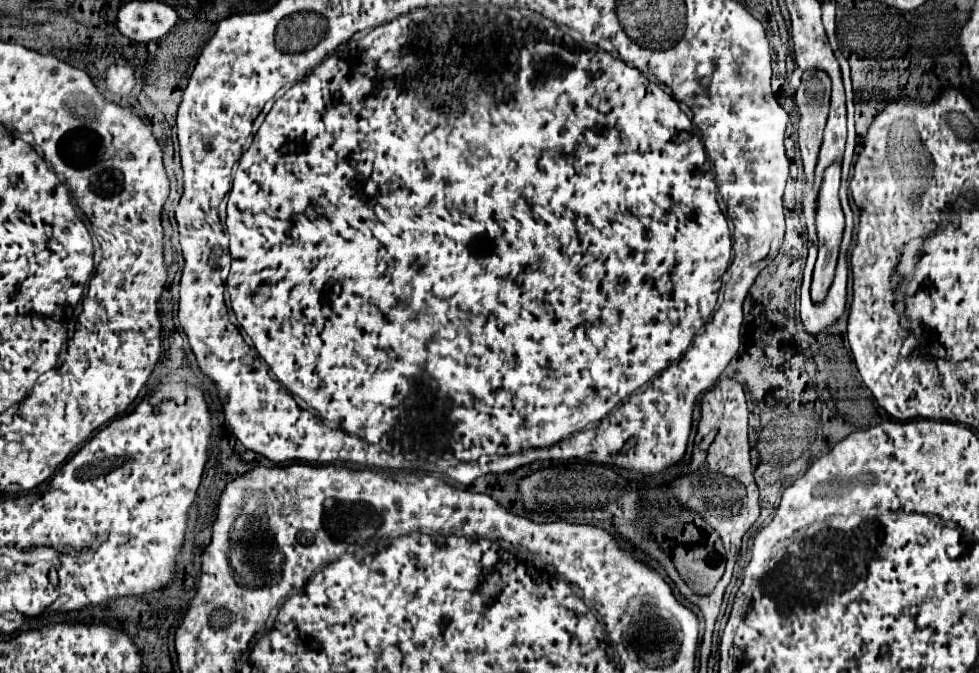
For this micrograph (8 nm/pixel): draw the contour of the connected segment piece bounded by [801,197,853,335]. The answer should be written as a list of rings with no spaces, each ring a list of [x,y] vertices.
[[[841,197],[843,213],[845,213],[845,235],[843,235],[843,245],[841,245],[841,255],[839,255],[839,265],[835,273],[835,281],[829,289],[829,295],[825,303],[815,305],[809,297],[809,285],[811,281],[803,281],[801,285],[801,321],[807,333],[821,333],[833,327],[839,317],[845,315],[845,303],[847,303],[847,273],[849,273],[849,247],[853,239],[853,217],[851,217],[851,207],[849,199]]]

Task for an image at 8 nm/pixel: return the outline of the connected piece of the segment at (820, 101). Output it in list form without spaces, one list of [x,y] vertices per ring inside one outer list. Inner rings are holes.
[[[805,71],[805,81],[795,93],[795,103],[799,107],[799,145],[805,165],[805,179],[813,185],[815,165],[823,141],[823,129],[829,113],[831,85],[823,71]]]

